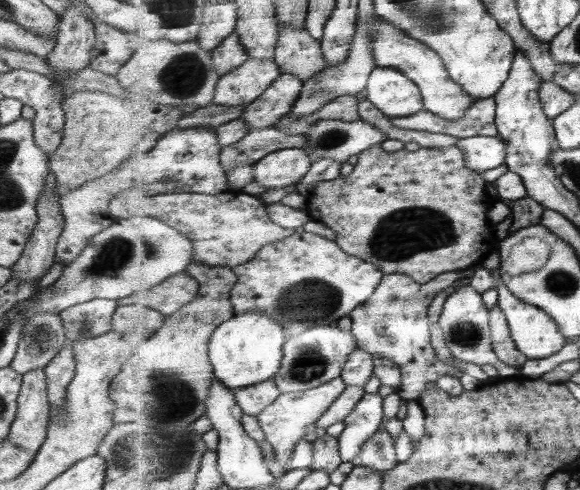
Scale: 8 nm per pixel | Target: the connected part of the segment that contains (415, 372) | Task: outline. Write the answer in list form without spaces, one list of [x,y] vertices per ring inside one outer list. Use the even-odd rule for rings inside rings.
[[[473,265],[470,270],[461,269],[439,275],[427,284],[417,282],[412,276],[395,273],[387,274],[380,287],[363,307],[353,311],[351,318],[354,322],[352,334],[358,341],[358,347],[364,348],[373,355],[377,354],[392,359],[403,369],[404,381],[397,393],[407,401],[420,400],[428,392],[429,383],[437,382],[439,378],[450,375],[462,377],[461,361],[457,358],[445,364],[437,358],[437,352],[431,342],[430,307],[437,295],[452,287],[458,280],[469,275],[475,276],[479,266]]]

